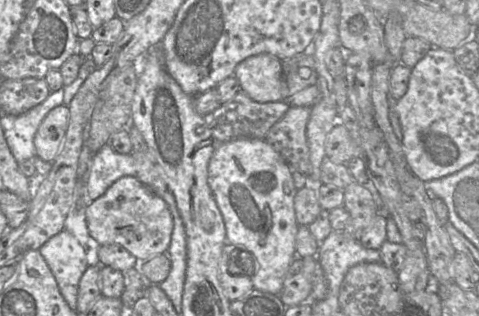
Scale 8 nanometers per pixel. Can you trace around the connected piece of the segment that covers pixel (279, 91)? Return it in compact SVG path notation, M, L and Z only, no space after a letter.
M263 53L246 58L236 66L234 76L239 81L241 91L255 102L288 99L282 61L273 55Z

